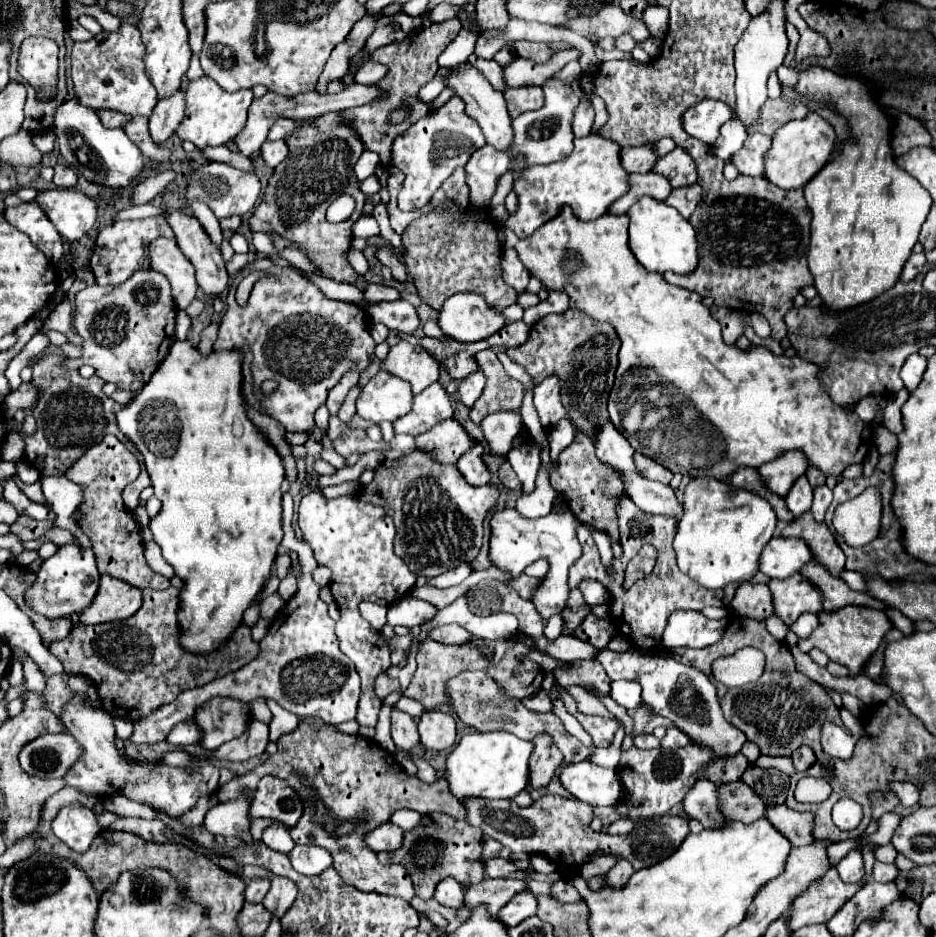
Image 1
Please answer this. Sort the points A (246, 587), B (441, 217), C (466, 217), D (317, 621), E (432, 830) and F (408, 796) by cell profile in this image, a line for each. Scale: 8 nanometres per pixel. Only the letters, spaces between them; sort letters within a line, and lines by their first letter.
A
B C
D
E
F

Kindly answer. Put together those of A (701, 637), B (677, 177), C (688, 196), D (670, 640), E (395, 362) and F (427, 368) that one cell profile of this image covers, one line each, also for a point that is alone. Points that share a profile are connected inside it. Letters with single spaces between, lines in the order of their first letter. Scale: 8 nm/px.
A D
B
C
E F

